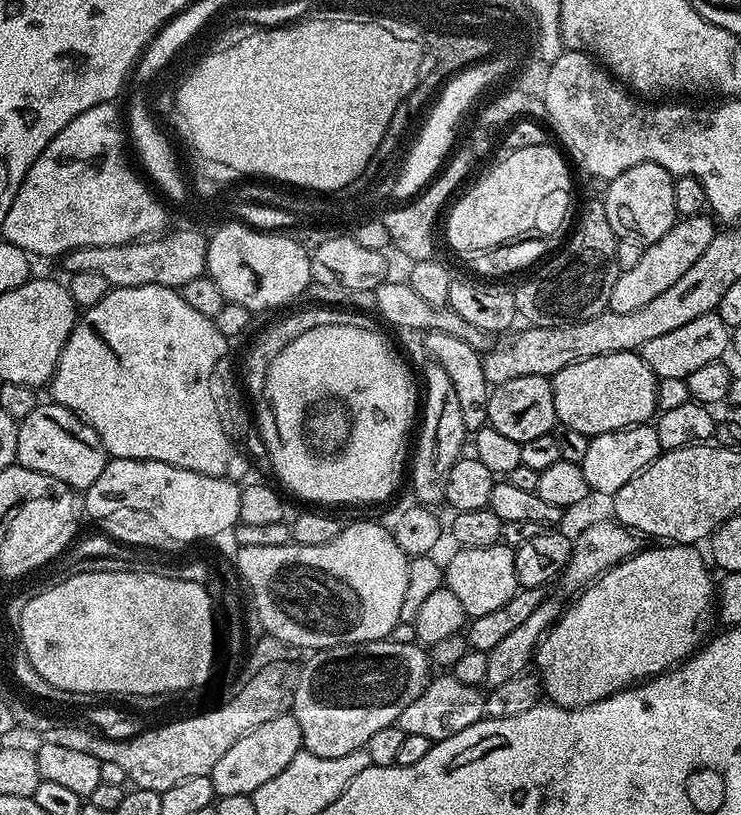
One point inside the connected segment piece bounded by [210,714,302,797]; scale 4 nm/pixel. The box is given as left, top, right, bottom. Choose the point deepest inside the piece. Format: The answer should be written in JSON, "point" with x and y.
{"point":[258,755]}

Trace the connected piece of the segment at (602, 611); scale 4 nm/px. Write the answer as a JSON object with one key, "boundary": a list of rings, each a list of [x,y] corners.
{"boundary":[[[665,543],[664,548],[648,548],[638,550],[633,556],[627,556],[620,564],[614,565],[608,572],[602,573],[597,580],[593,580],[587,588],[579,593],[580,596],[572,605],[565,607],[561,611],[559,618],[555,624],[549,628],[548,633],[544,635],[544,639],[536,647],[536,655],[534,657],[534,668],[538,673],[538,679],[542,685],[542,692],[551,703],[562,706],[563,708],[581,708],[582,706],[590,706],[594,702],[598,702],[602,698],[610,698],[610,694],[621,692],[624,688],[631,688],[633,684],[639,684],[646,680],[651,680],[653,676],[661,676],[663,672],[670,668],[675,668],[678,664],[683,664],[693,652],[701,647],[700,640],[700,623],[704,620],[704,615],[714,608],[714,580],[712,584],[712,576],[708,573],[710,564],[707,559],[700,557],[700,548],[691,544],[674,544]]]}

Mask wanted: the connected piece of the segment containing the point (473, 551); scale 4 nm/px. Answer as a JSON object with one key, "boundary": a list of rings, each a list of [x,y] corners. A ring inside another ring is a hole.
{"boundary":[[[501,542],[494,546],[481,548],[460,548],[443,565],[444,582],[462,602],[465,617],[471,618],[482,614],[491,614],[498,606],[506,606],[510,598],[518,591],[514,574],[514,551]]]}

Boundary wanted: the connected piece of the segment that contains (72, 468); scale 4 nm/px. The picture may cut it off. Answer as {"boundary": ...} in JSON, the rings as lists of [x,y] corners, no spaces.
{"boundary":[[[55,402],[47,403],[37,403],[34,414],[26,414],[26,418],[19,421],[16,464],[58,478],[77,490],[88,488],[110,459],[104,451],[104,443],[93,428],[70,409]]]}

